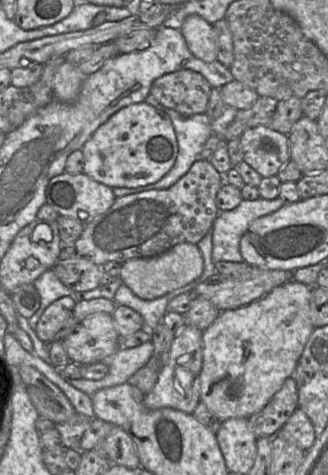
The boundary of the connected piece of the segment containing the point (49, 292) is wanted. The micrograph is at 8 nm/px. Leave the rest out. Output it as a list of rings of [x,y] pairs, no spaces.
[[[53,269],[46,270],[33,282],[33,284],[41,299],[39,309],[28,319],[29,325],[35,330],[40,317],[51,303],[64,296],[75,298],[76,292],[60,281]]]

